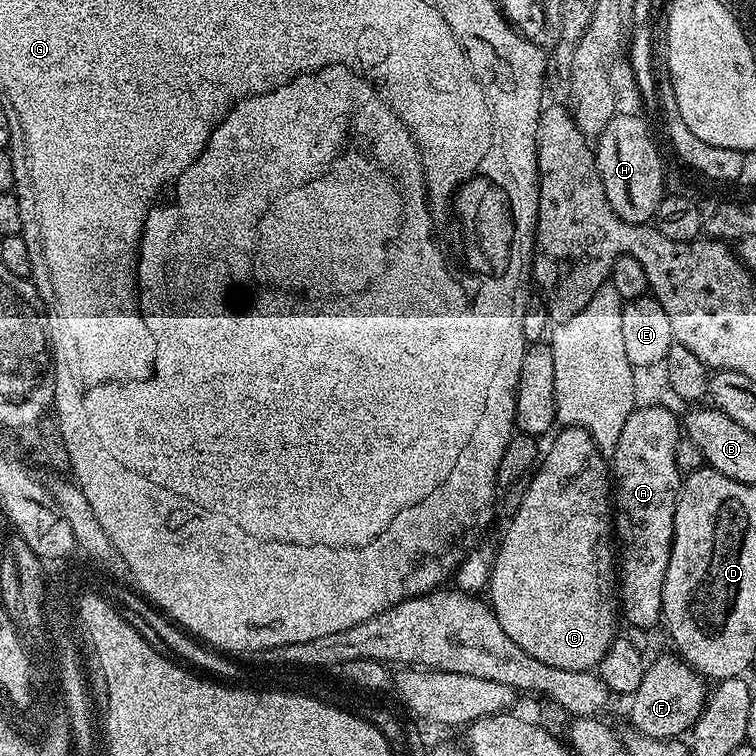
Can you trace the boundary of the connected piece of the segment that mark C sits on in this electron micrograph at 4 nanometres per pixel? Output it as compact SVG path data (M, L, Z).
M567 426L555 433L556 441L543 453L538 467L531 473L530 488L523 499L522 506L507 521L508 529L500 540L500 549L495 549L492 558L492 572L488 575L486 585L487 599L492 606L492 613L502 622L502 630L522 646L526 654L538 658L538 662L546 662L546 666L558 666L562 670L595 669L606 654L606 650L617 639L616 616L618 620L618 568L614 563L614 504L610 499L610 464L605 453L598 450L594 438L586 430Z

